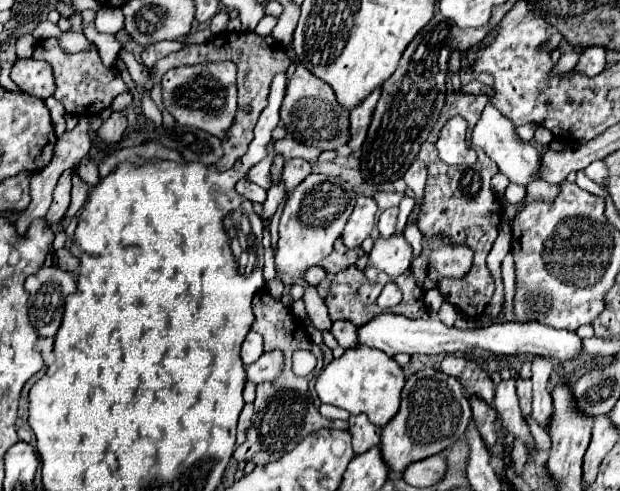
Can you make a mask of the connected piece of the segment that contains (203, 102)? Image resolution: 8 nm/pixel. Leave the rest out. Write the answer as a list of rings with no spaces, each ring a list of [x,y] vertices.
[[[229,60],[225,62],[203,62],[195,66],[173,68],[163,76],[163,102],[167,112],[175,116],[179,124],[201,128],[217,138],[225,138],[225,130],[231,126],[235,104],[233,96],[237,96],[237,66]]]

